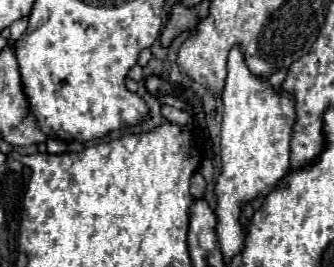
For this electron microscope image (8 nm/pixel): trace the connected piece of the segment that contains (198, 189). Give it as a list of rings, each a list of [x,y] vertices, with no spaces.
[[[194,173],[190,193],[192,193],[194,199],[204,199],[206,197],[206,181],[204,181],[204,177],[200,173]]]

